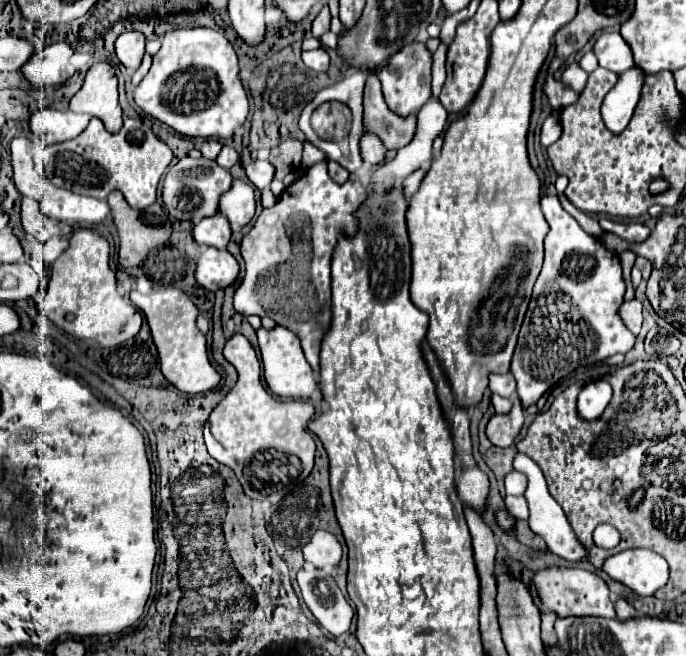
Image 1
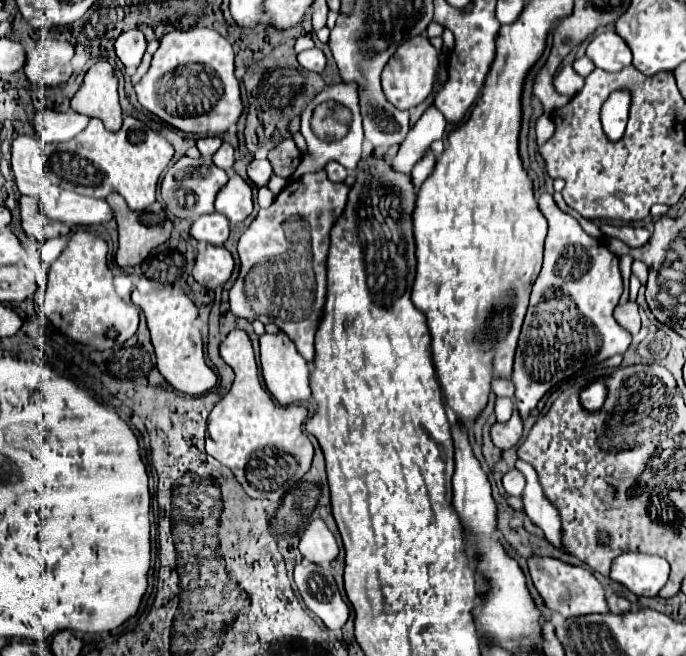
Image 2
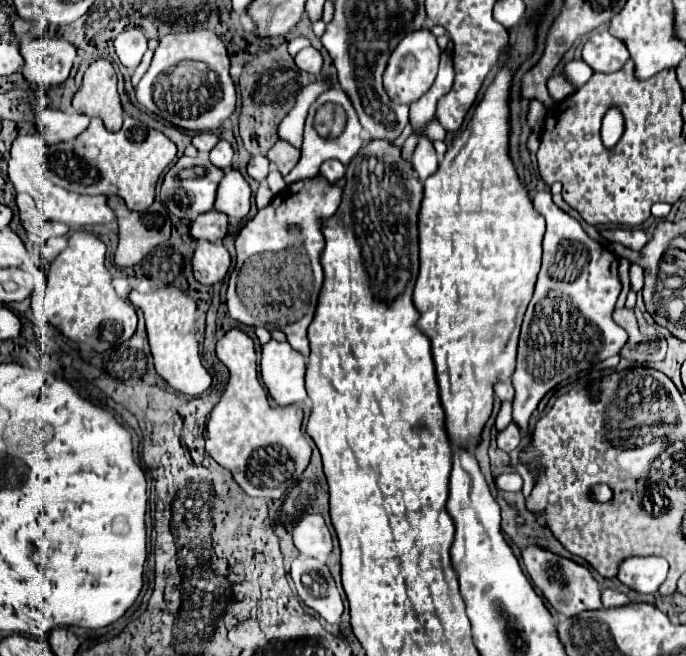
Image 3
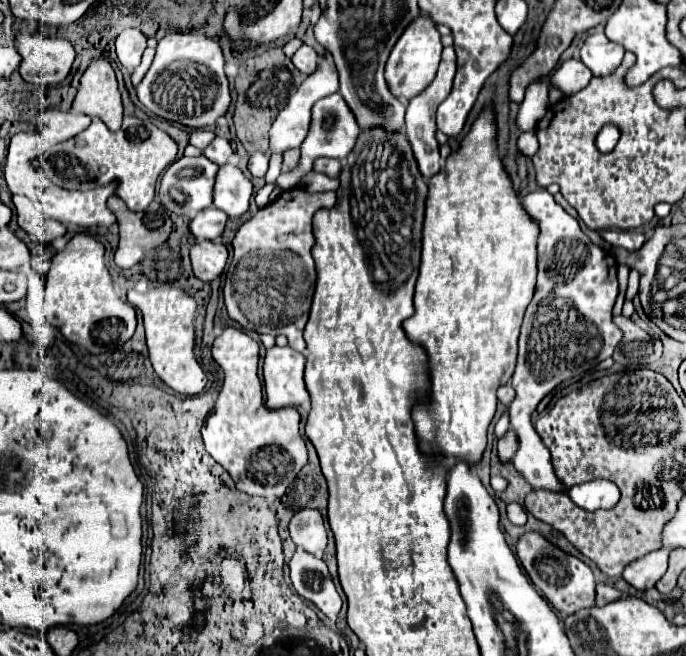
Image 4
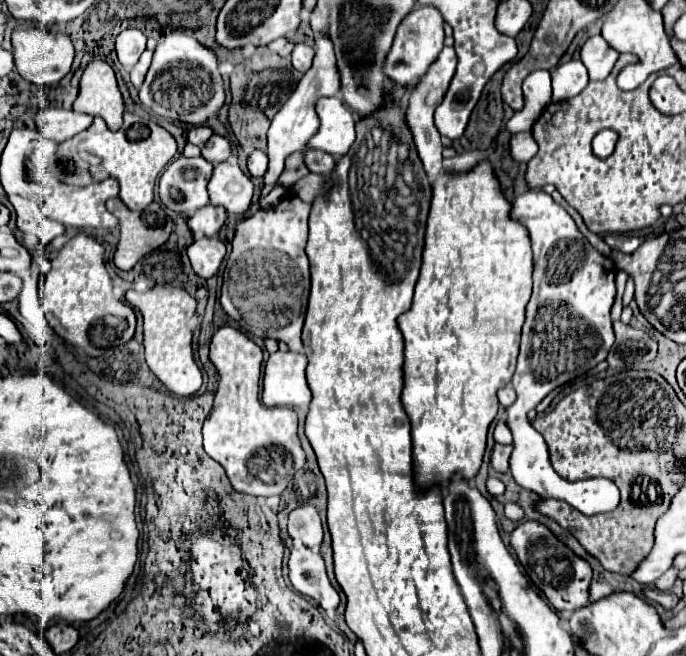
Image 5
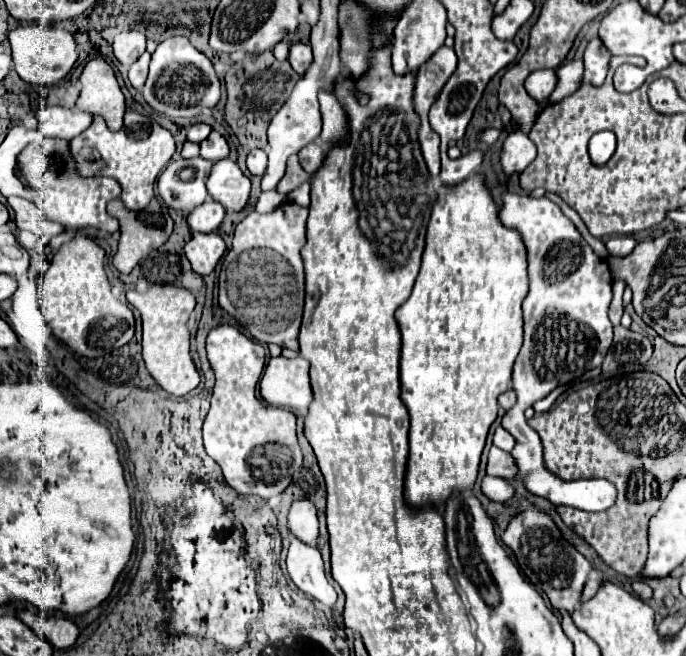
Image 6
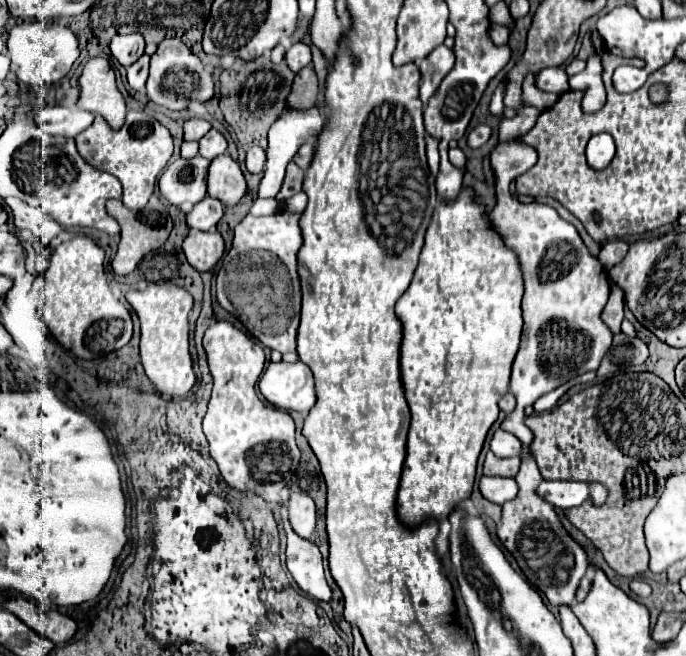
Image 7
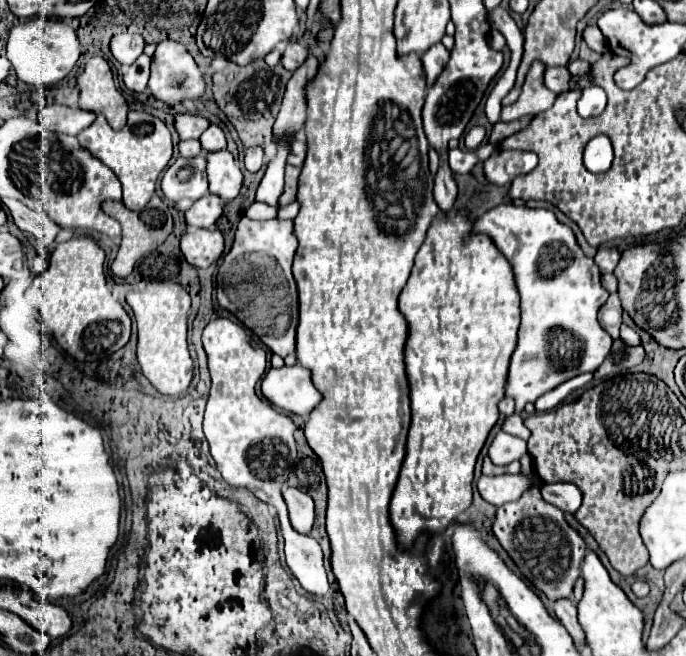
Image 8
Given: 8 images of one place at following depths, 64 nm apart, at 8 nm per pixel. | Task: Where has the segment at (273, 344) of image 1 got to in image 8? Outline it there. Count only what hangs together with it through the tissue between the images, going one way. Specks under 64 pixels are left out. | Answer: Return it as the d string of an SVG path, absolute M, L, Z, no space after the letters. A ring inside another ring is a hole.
M300 364L270 368L262 380L262 394L276 408L300 414L302 418L322 400L322 394L312 384L310 370Z

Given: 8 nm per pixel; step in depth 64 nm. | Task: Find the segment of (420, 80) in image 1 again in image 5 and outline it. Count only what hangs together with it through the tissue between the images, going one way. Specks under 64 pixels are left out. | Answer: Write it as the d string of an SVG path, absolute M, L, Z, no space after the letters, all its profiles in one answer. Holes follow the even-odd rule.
M416 6L408 14L406 22L402 22L402 26L398 26L398 34L396 34L392 50L388 52L388 58L386 58L384 74L392 82L396 82L398 86L404 86L408 90L412 90L414 86L418 86L418 82L422 80L422 76L436 62L438 54L444 48L444 30L442 30L442 24L444 24L444 20L438 14L438 10L434 10L432 6Z

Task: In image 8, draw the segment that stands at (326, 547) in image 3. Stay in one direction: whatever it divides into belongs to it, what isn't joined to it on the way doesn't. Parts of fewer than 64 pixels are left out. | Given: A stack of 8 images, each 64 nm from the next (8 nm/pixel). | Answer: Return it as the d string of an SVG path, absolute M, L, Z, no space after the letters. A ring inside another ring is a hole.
M290 486L282 488L282 496L288 504L290 522L292 522L294 530L300 534L310 534L312 524L314 524L314 502L312 502L312 498L308 494L300 492L298 488L290 488Z

